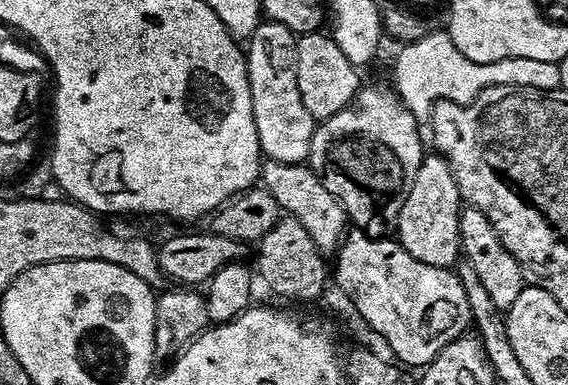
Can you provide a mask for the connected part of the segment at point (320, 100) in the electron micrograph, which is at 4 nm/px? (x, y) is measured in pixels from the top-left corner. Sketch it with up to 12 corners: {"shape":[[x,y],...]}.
{"shape":[[322,31],[297,40],[297,86],[318,122],[345,110],[360,69]]}

